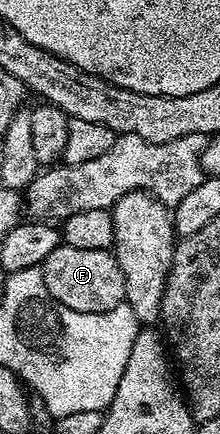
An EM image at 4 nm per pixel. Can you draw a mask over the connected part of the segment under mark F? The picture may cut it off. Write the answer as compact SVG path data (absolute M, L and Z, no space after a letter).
M61 243L45 258L41 268L49 295L61 303L65 303L65 307L69 307L73 311L104 313L105 311L113 311L113 307L124 304L125 275L121 275L121 267L117 263L114 252L81 251L81 247L69 247Z

